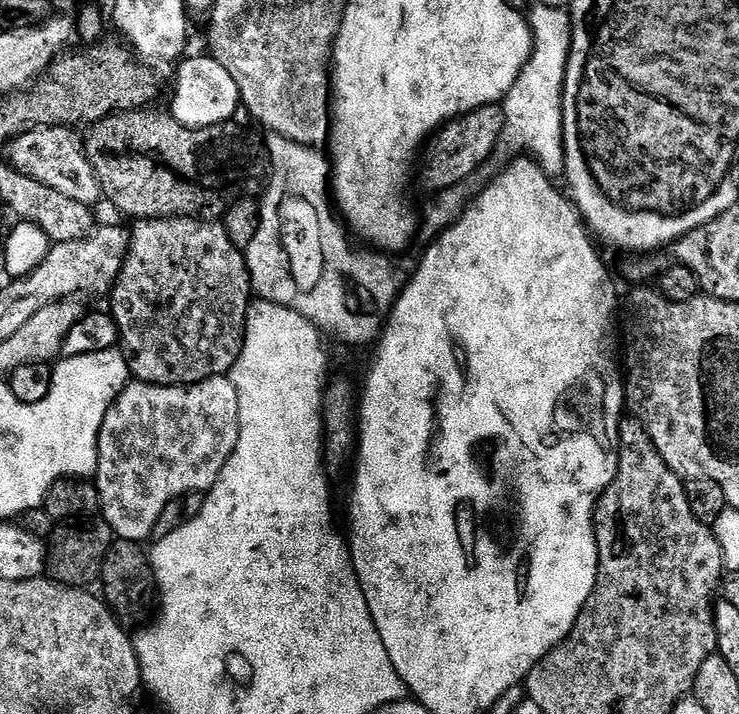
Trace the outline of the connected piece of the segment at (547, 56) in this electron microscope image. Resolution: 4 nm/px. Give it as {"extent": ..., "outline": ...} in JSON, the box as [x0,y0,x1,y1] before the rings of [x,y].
{"extent":[502,8,572,178],"outline":[[[536,8],[527,17],[532,30],[532,52],[518,74],[514,86],[502,101],[504,118],[516,127],[520,140],[529,148],[536,164],[556,178],[564,170],[564,79],[572,49],[572,21],[560,8]]]}

